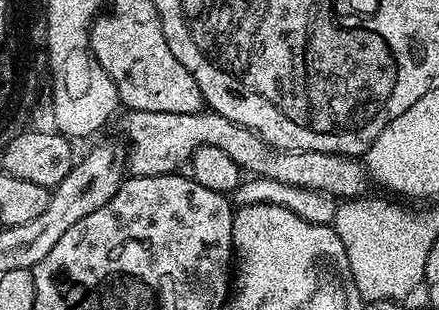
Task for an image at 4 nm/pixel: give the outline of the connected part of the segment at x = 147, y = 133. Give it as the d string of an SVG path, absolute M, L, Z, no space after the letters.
M150 110L129 111L124 132L132 143L126 152L126 164L134 176L171 176L191 161L194 150L202 146L218 146L226 150L234 162L248 174L274 178L290 186L325 192L333 198L360 198L370 185L367 168L355 156L339 156L329 152L281 152L273 150L246 126L230 122L217 112L201 110L194 114L162 114Z

